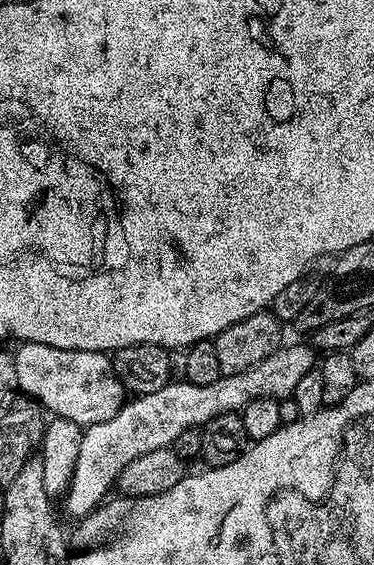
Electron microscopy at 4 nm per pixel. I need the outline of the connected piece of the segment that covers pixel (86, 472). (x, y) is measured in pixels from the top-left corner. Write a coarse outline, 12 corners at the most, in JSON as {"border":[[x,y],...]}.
{"border":[[286,346],[216,384],[171,380],[82,431],[78,520],[130,461],[257,398],[293,395],[316,358]]}

